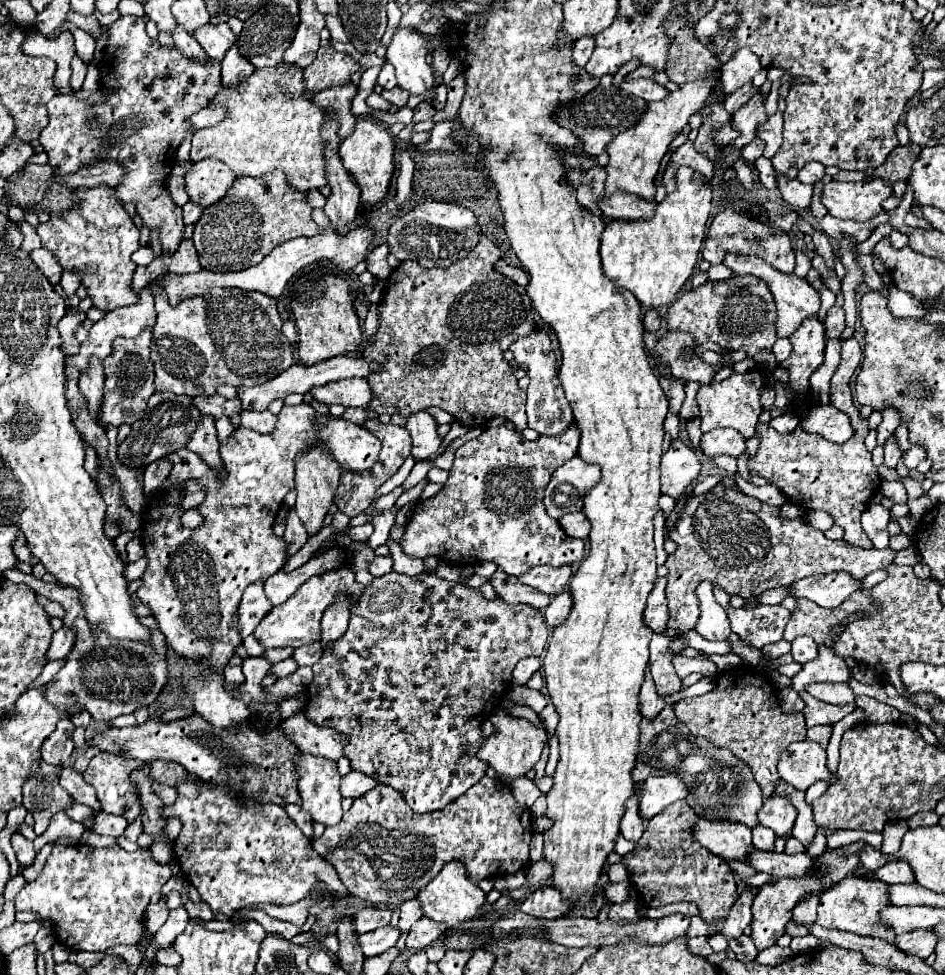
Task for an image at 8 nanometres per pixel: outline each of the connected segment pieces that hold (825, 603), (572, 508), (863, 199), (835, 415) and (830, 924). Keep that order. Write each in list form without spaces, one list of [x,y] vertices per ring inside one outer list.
[[[831,572],[793,582],[789,588],[789,596],[807,598],[821,608],[837,608],[855,590],[859,590],[859,580],[851,578],[847,572]]]
[[[573,456],[563,466],[559,466],[551,482],[545,488],[545,508],[547,514],[559,520],[565,514],[579,512],[583,508],[585,490],[593,488],[601,478],[601,470],[595,464],[585,464],[579,456]]]
[[[883,180],[871,182],[837,182],[823,186],[821,204],[831,216],[849,220],[867,220],[877,216],[883,208],[883,198],[891,196],[891,186]]]
[[[811,406],[807,414],[801,418],[799,426],[805,432],[811,434],[821,434],[823,438],[843,444],[853,436],[853,428],[849,422],[849,416],[843,414],[841,410],[829,406]]]
[[[857,876],[843,878],[841,882],[833,884],[821,894],[819,908],[817,908],[817,924],[825,928],[837,928],[845,932],[853,932],[859,936],[877,936],[881,940],[893,942],[893,930],[883,926],[879,922],[879,912],[889,906],[889,894],[887,894],[887,884],[881,880],[863,880]]]

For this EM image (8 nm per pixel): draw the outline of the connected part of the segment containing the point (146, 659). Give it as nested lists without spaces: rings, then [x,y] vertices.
[[[17,568],[7,570],[3,576],[11,582],[25,582],[37,594],[43,594],[59,602],[65,608],[63,626],[75,630],[75,642],[65,658],[63,668],[45,688],[45,698],[51,700],[51,704],[59,712],[77,714],[87,710],[93,720],[109,722],[121,714],[133,714],[137,708],[151,706],[157,700],[157,696],[161,694],[161,690],[169,680],[169,672],[167,672],[167,642],[165,636],[157,630],[153,616],[139,618],[141,624],[145,624],[151,630],[151,640],[141,640],[141,642],[119,640],[113,636],[105,636],[105,632],[101,632],[101,636],[93,636],[93,628],[85,620],[85,612],[81,608],[75,588],[45,584],[43,580],[31,574],[23,574]]]

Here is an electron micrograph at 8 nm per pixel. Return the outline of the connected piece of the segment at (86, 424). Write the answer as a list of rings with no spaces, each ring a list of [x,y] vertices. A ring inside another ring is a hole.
[[[65,368],[65,376],[67,376],[65,398],[69,400],[69,410],[73,412],[73,424],[79,436],[87,446],[95,450],[97,456],[107,456],[109,440],[105,436],[105,430],[97,426],[97,422],[93,422],[93,416],[89,416],[89,406],[85,404],[85,396],[81,396],[77,388],[77,378],[79,378],[77,368]]]

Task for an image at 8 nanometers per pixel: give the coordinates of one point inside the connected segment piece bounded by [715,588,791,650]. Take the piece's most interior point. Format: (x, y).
(764, 624)

